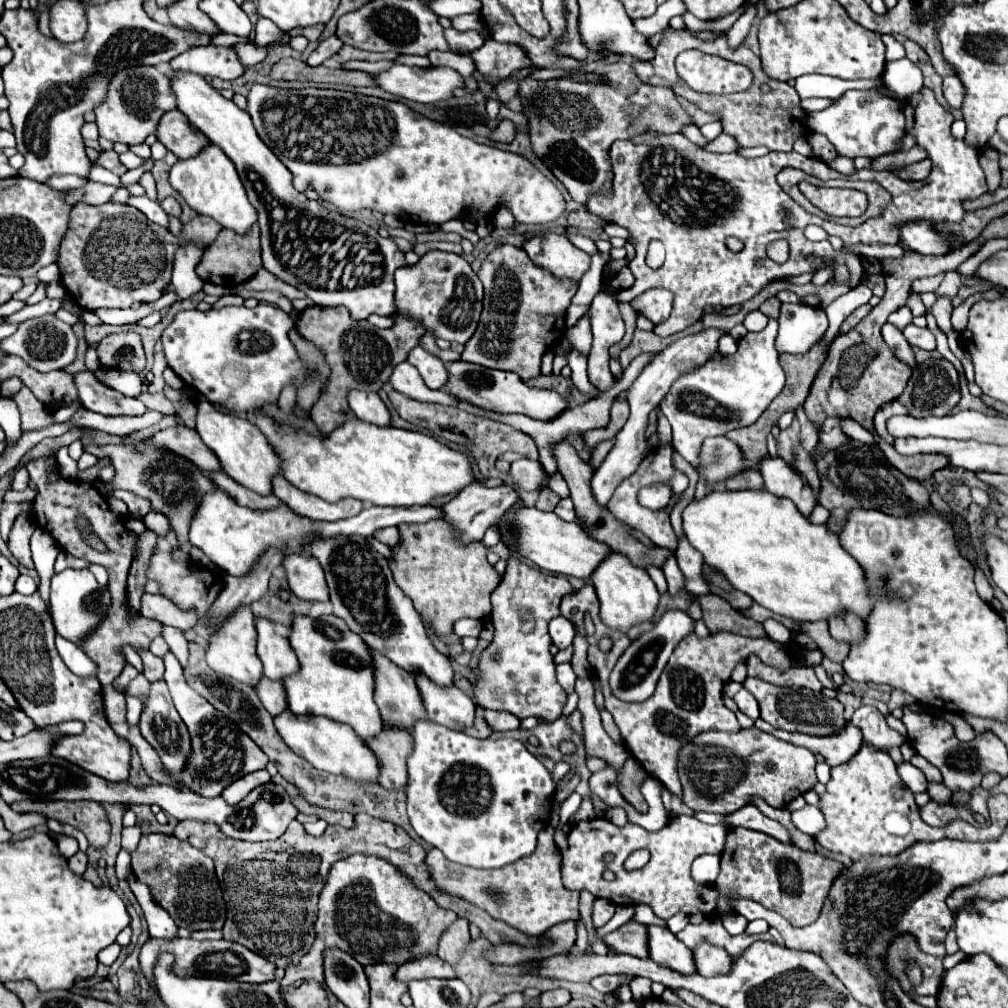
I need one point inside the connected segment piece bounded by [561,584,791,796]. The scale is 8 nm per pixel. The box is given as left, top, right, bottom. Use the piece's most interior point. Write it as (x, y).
(687, 701)

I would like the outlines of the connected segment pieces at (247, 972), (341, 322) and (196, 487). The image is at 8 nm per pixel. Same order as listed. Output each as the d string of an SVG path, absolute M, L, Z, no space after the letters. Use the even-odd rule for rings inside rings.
M149 938L143 948L141 948L141 972L149 978L153 978L153 966L157 962L157 954L161 950L173 952L175 954L175 972L179 976L201 976L201 978L231 978L237 982L251 982L251 984L261 984L275 980L275 964L269 960L263 960L259 954L247 950L245 946L229 940L217 940L217 942L199 942L193 938L177 938L177 940L157 940Z
M307 306L295 322L297 332L315 344L321 354L325 356L325 362L331 368L327 386L321 390L319 400L311 408L311 418L317 424L321 434L331 434L337 426L341 426L345 420L355 418L355 414L349 410L347 404L347 392L357 388L365 392L377 392L381 386L389 380L393 368L407 358L411 348L415 348L425 334L425 328L421 324L413 324L409 316L397 316L397 322L391 330L381 330L369 324L367 320L359 322L353 320L349 310L343 306L337 308L323 308L323 306Z
M108 444L101 447L84 445L84 451L95 455L97 458L100 458L100 455L109 456L113 466L115 466L115 476L107 484L107 488L109 490L119 490L121 488L121 490L129 490L137 496L149 498L151 508L163 512L169 518L169 522L171 522L171 526L177 534L179 546L189 544L189 540L187 540L189 522L193 518L193 512L197 508L199 498L203 498L205 492L217 490L217 486L207 476L203 476L199 468L195 468L191 462L187 462L179 456L173 456L171 452L159 450L159 448L145 448L143 452L133 452L125 444ZM177 500L181 500L185 504L181 506Z

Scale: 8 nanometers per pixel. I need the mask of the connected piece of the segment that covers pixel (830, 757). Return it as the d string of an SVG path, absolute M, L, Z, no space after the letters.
M755 720L755 726L781 738L787 740L791 744L797 746L805 746L809 748L817 762L825 762L829 766L839 766L849 762L861 748L861 730L857 726L853 726L853 722L849 720L843 728L843 732L835 732L833 736L811 736L811 734L803 734L803 732L787 732L787 730L777 730L771 724L765 724L765 720Z

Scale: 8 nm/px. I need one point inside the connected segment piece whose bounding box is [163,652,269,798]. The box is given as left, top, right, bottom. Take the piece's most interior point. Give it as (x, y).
(220, 754)

